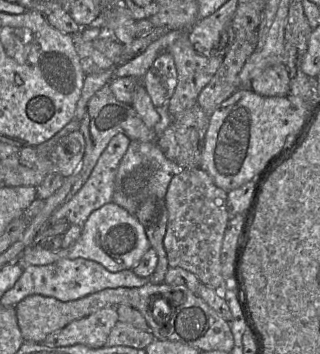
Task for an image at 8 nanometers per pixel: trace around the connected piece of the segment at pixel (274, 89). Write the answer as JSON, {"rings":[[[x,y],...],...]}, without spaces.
{"rings":[[[280,63],[264,69],[252,80],[250,89],[267,97],[288,96],[290,76],[286,64]]]}

